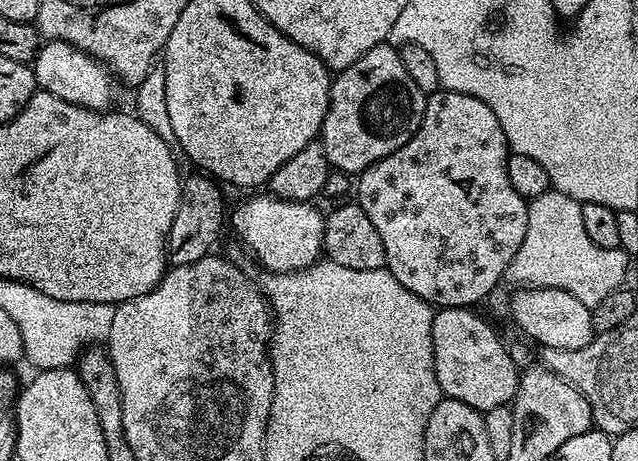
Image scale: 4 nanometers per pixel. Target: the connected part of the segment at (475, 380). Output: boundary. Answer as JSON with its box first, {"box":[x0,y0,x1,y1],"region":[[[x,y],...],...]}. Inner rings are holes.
{"box":[433,308,521,415],"region":[[[438,308],[433,314],[433,354],[435,355],[435,375],[439,379],[439,387],[445,397],[455,399],[459,403],[467,403],[467,407],[477,409],[484,415],[491,407],[503,407],[512,402],[519,387],[521,373],[513,362],[511,354],[505,350],[501,337],[472,308],[443,309]]]}

